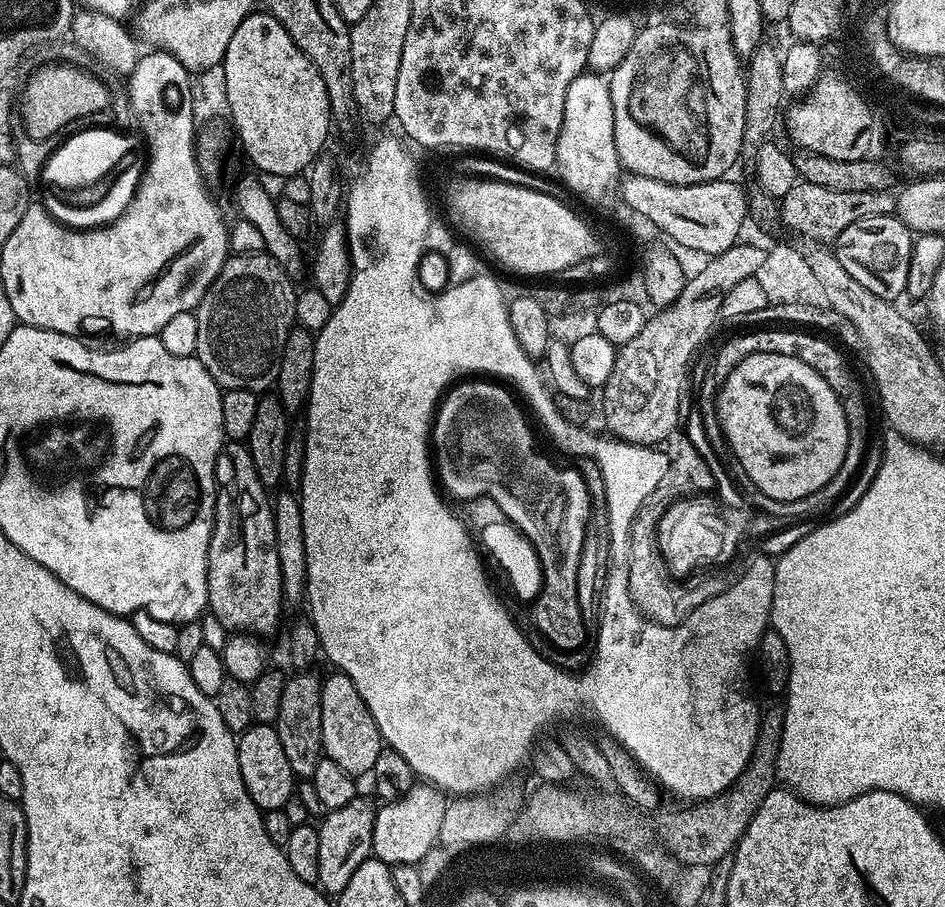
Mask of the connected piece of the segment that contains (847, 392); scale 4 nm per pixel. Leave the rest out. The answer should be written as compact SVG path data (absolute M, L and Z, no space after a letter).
M780 326L780 336L768 336L768 348L780 348L778 354L796 356L802 362L806 362L806 366L810 366L810 370L818 370L818 374L826 380L828 385L838 390L838 395L844 405L844 413L848 423L846 458L842 462L838 474L834 474L834 478L830 478L832 496L838 500L847 490L848 483L851 482L852 475L855 474L856 467L859 466L860 459L864 456L864 443L868 440L868 408L864 405L864 396L860 393L859 386L852 381L852 376L848 373L848 364L844 361L843 354L830 341L823 340L820 336L811 336L813 333L808 330L802 330L798 336L788 336L791 329L788 326Z

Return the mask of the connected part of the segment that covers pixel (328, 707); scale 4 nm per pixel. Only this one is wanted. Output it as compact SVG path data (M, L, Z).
M333 671L333 676L324 676L320 686L322 698L322 752L342 771L353 778L360 778L363 772L372 772L374 762L382 747L380 732L362 700L362 694L345 672Z

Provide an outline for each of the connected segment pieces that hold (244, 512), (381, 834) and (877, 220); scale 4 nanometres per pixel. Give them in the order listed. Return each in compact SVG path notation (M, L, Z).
M232 442L226 448L226 460L232 467L232 480L236 483L236 520L240 525L233 532L213 531L208 547L208 608L212 616L228 634L243 634L248 638L268 636L280 624L280 611L284 608L286 593L280 573L280 559L276 549L276 523L272 517L269 489L260 480L247 443Z
M416 782L399 798L385 803L376 814L372 835L372 856L389 866L419 865L420 859L439 838L443 815L450 800L440 788L429 782Z
M889 214L867 216L854 222L854 226L846 226L834 241L834 251L842 270L854 282L866 286L878 298L896 302L905 295L913 245L913 233L895 215Z

